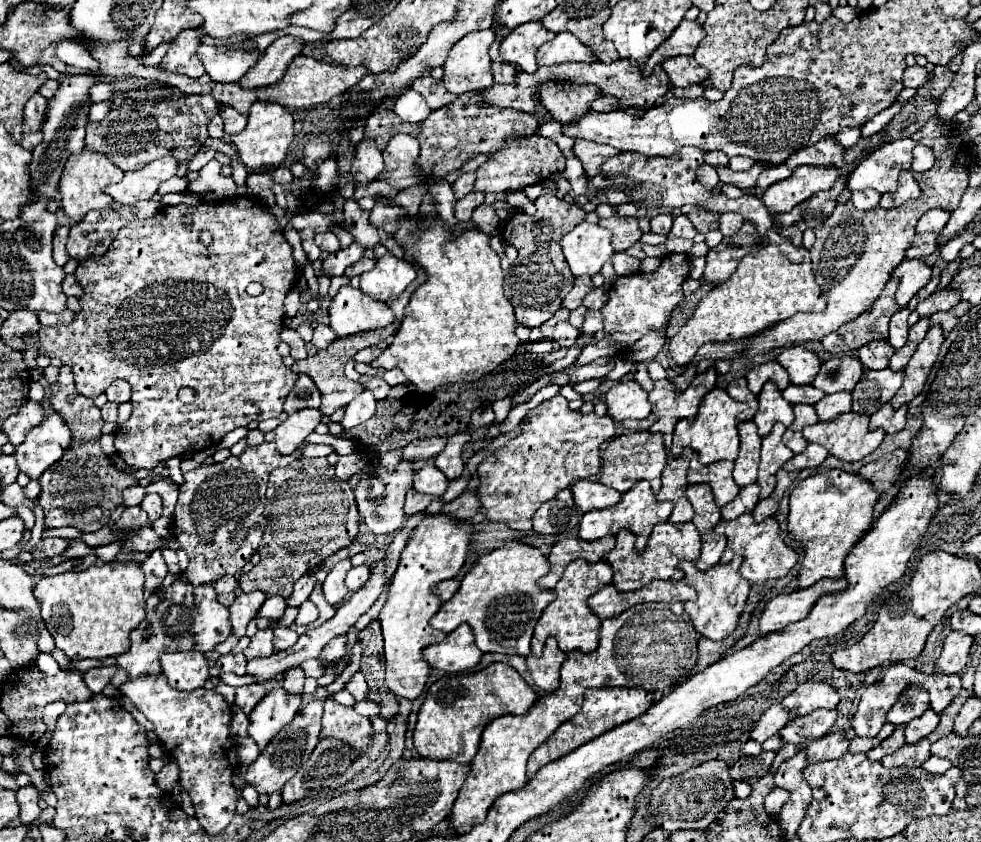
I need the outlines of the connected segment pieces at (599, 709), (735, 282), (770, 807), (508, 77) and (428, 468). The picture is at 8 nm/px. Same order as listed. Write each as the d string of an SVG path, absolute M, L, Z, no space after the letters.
M592 688L592 690L586 690L584 694L584 704L582 704L582 710L568 722L564 722L544 744L540 744L530 760L528 760L528 772L526 776L528 778L534 778L534 774L546 766L548 762L552 760L558 760L566 754L570 754L572 750L576 750L578 746L598 738L600 734L624 724L624 722L630 722L638 716L642 716L646 710L650 708L650 700L646 698L646 692L640 690L640 688Z
M786 238L776 246L768 242L762 250L740 260L736 272L700 300L692 318L676 336L668 338L668 350L678 366L686 366L706 342L738 342L790 318L792 314L822 312L824 308L824 294L816 286L808 250L792 246Z
M774 788L768 796L766 796L766 812L768 814L778 814L782 804L786 802L788 798L788 792L786 790L780 790L780 788Z
M494 62L492 64L492 72L494 72L494 82L496 84L510 84L516 80L516 70L512 64L506 62Z
M428 462L420 470L416 470L416 474L414 474L416 492L438 498L446 492L446 488L448 488L448 478L444 478L444 474L440 474L440 470L436 470L436 466L432 462Z

